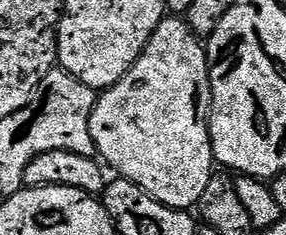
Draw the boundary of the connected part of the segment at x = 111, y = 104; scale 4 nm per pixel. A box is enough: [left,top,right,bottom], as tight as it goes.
[90,16,216,210]

